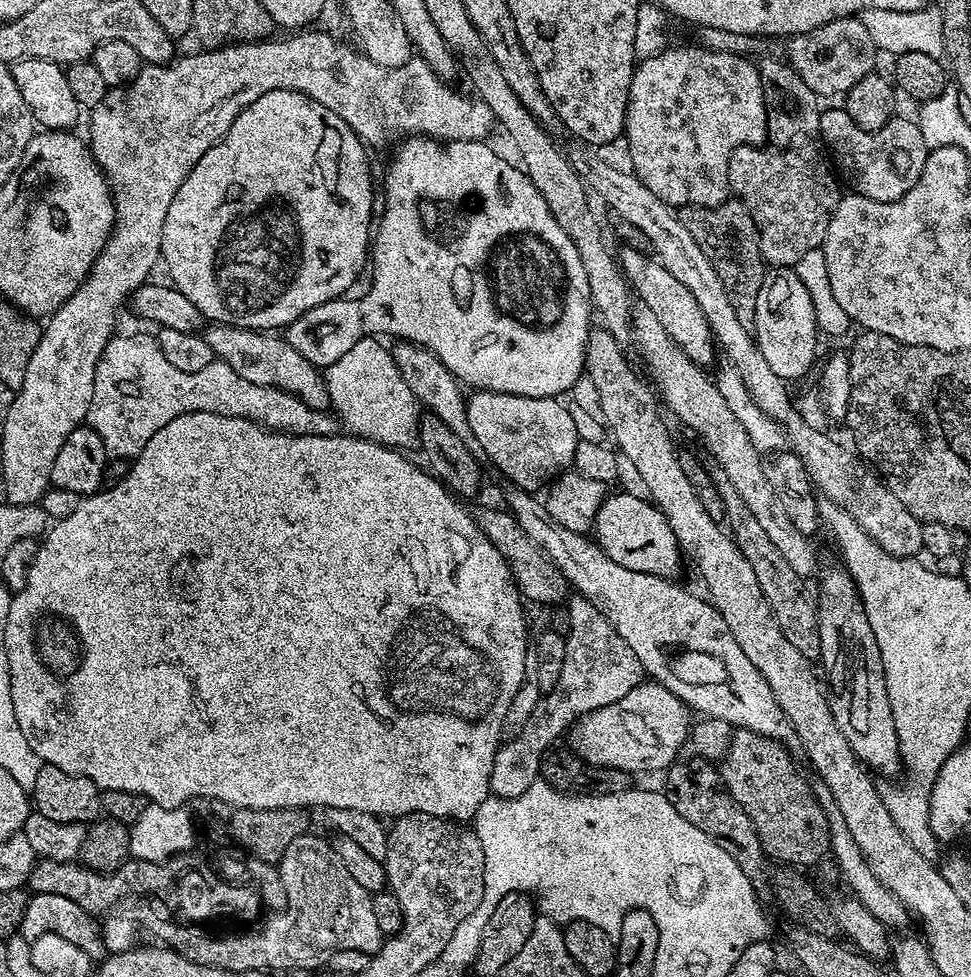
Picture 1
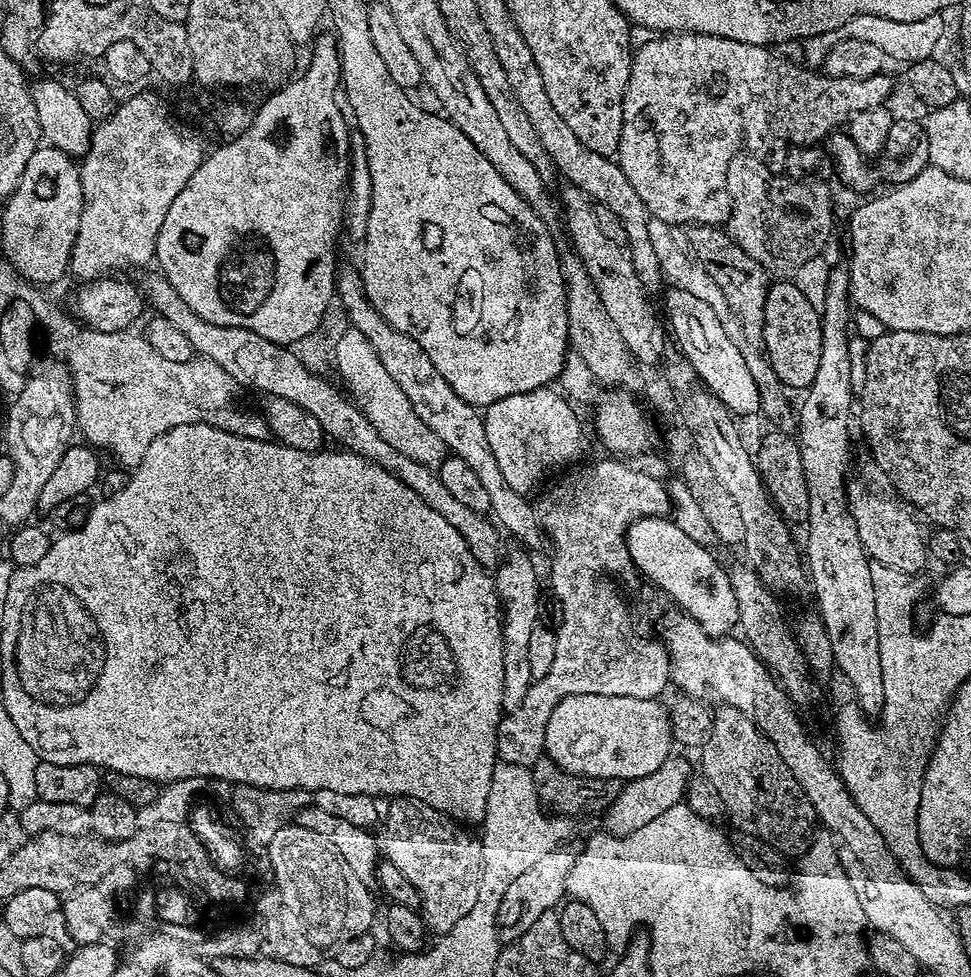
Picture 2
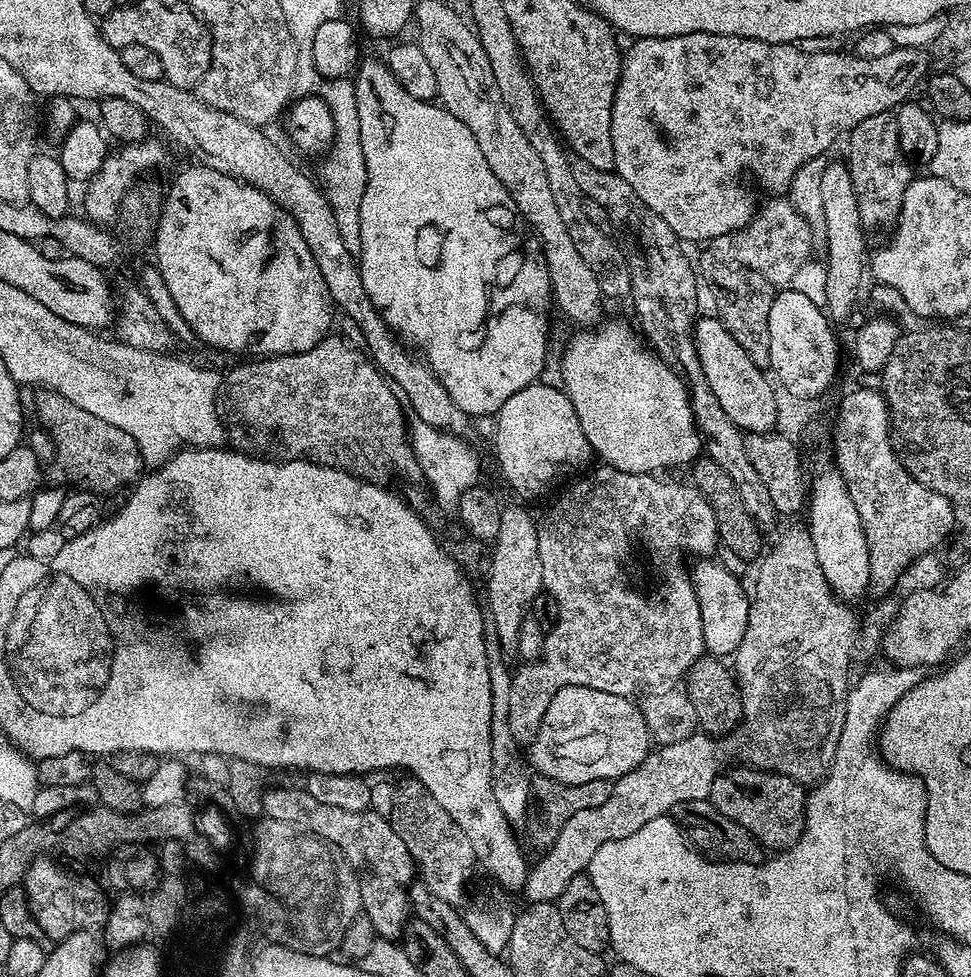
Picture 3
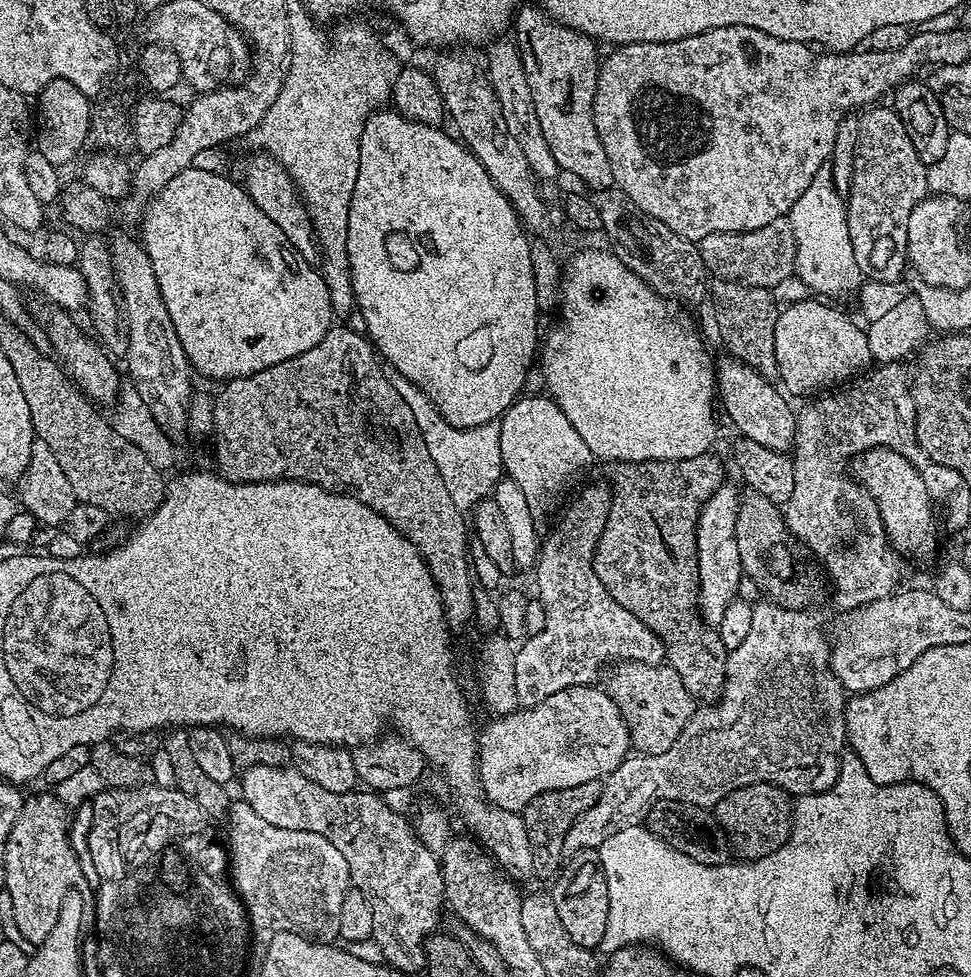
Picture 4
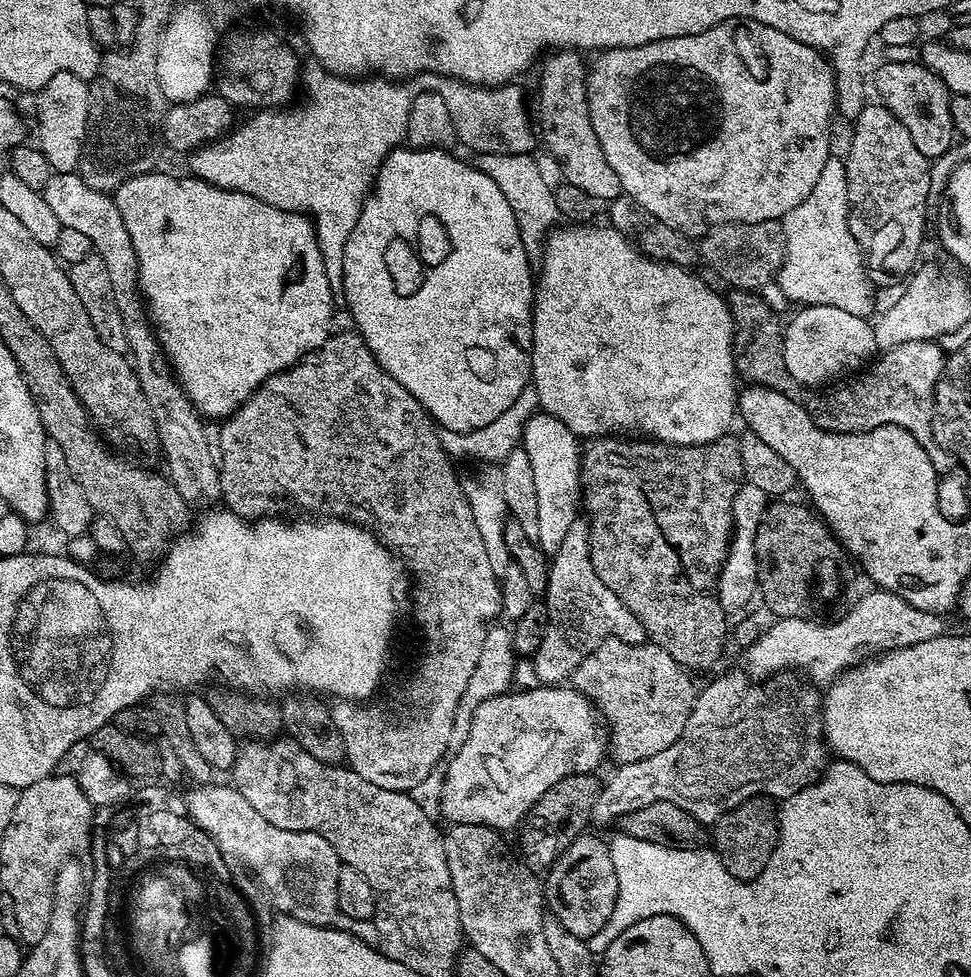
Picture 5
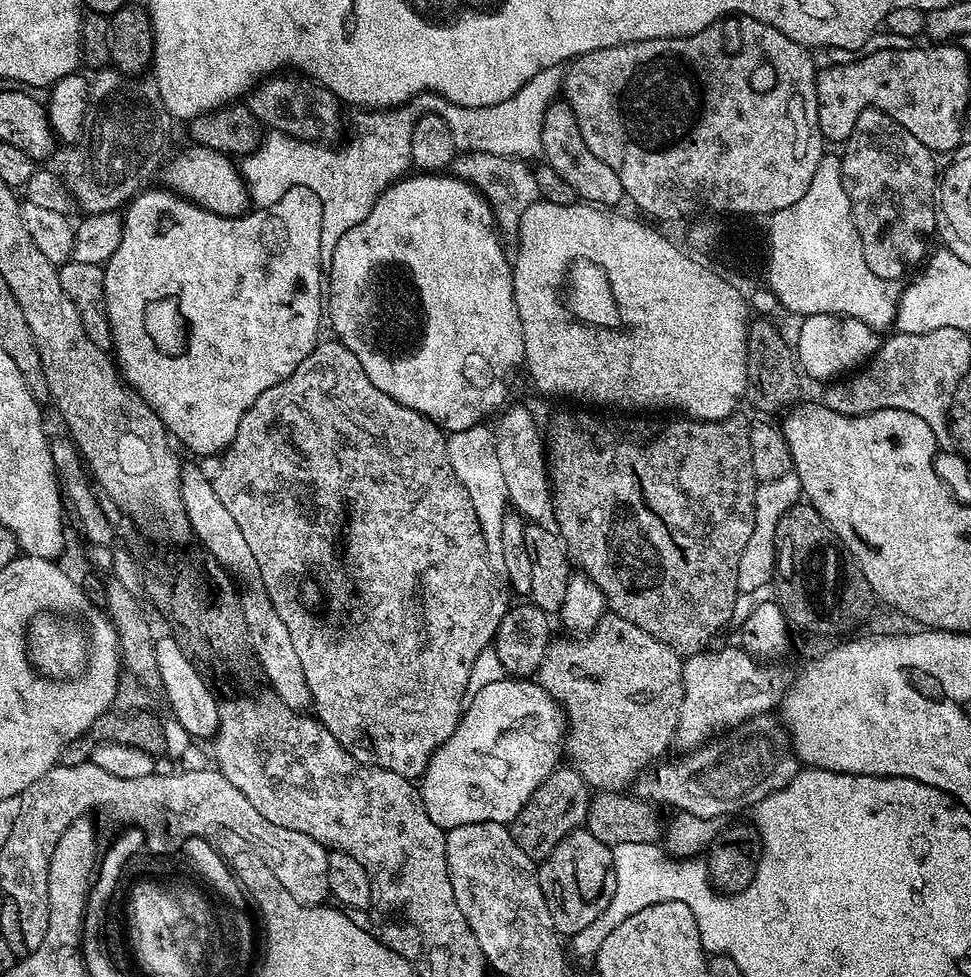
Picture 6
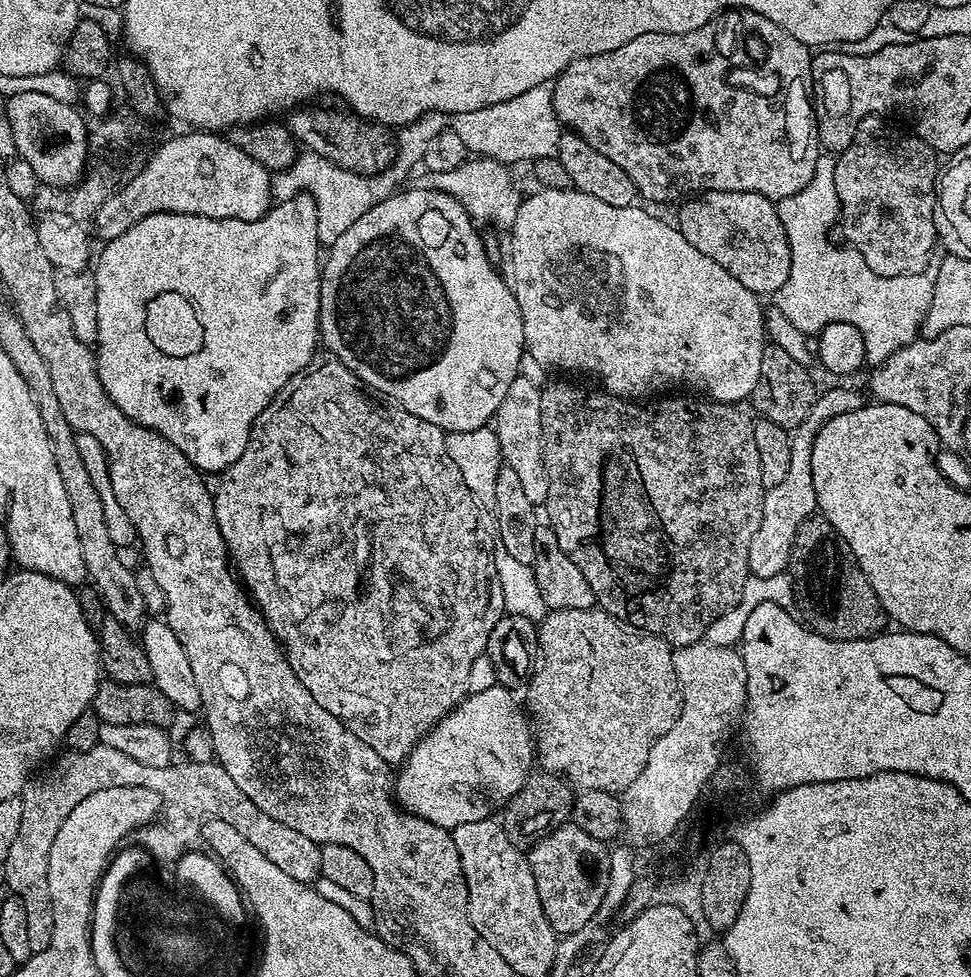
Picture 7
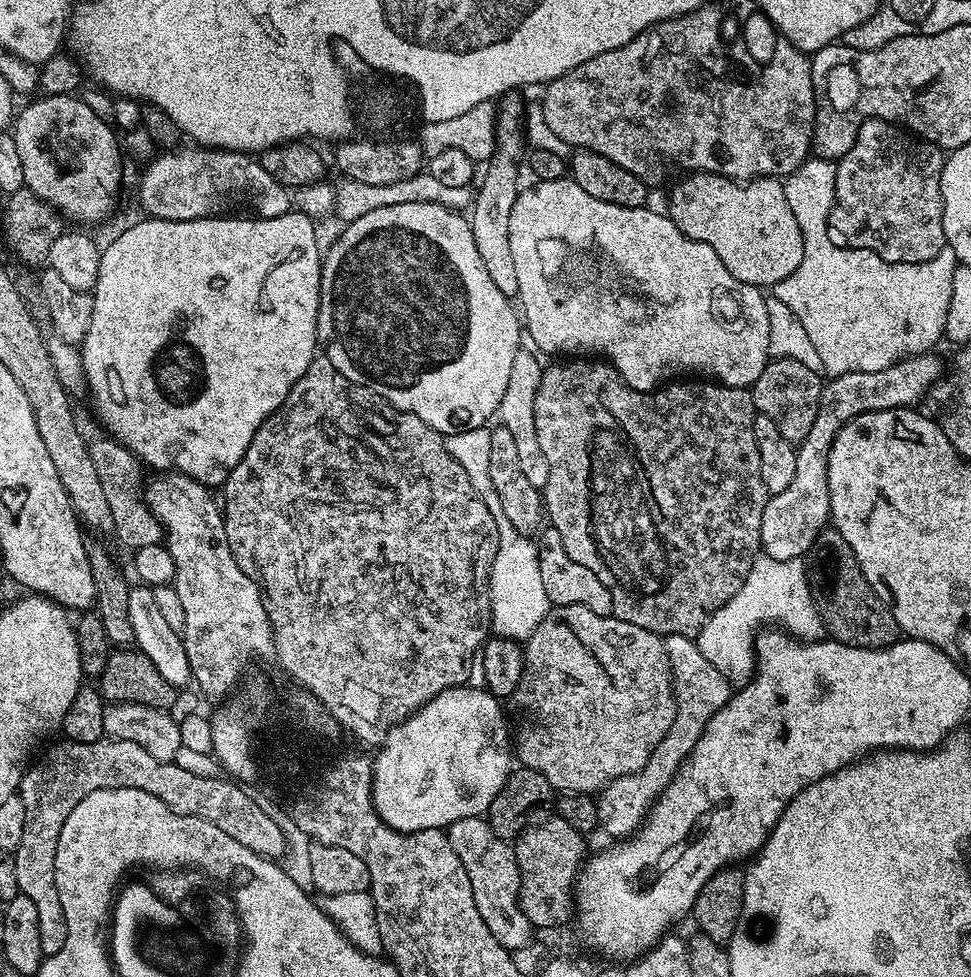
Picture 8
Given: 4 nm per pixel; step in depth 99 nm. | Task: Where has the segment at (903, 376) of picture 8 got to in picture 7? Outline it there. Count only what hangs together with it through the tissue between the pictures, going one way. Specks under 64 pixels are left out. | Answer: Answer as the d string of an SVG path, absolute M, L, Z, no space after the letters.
M828 388L825 392L823 389L817 395L810 414L806 414L804 421L794 429L792 449L790 450L790 470L786 470L786 475L782 477L782 482L778 482L778 486L765 491L762 522L758 526L758 534L754 534L754 538L750 538L748 570L755 579L774 578L789 567L792 560L792 547L798 542L796 539L798 530L802 526L802 522L812 519L817 511L814 482L810 474L810 456L812 443L818 430L822 430L822 426L826 422L830 422L830 418L834 418L838 414L846 414L850 410L863 408L865 403L865 397L860 397L852 388Z

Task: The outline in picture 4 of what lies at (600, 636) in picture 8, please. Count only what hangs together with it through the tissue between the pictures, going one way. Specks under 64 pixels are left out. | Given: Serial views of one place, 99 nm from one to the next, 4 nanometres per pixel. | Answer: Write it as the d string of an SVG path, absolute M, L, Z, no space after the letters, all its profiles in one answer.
M622 660L613 668L616 669L608 676L606 691L626 722L632 748L646 756L670 750L694 711L694 701L686 686L682 686L682 678L678 678L671 666L637 660Z

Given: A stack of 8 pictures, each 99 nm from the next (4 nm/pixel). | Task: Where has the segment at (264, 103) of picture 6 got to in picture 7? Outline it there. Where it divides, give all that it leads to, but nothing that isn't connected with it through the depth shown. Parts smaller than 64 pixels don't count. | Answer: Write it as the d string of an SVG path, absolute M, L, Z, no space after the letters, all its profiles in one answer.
M312 106L297 107L286 116L286 126L292 131L292 137L307 151L334 162L340 168L357 172L359 176L373 176L392 167L396 158L396 141L385 125L369 122L351 111L308 107Z

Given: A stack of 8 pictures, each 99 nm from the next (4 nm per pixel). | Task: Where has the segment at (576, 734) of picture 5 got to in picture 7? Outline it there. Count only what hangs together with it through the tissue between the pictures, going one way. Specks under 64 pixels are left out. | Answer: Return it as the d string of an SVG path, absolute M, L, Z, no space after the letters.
M502 687L491 688L490 690L482 690L481 692L473 692L464 697L464 701L454 709L453 712L447 712L433 728L431 728L424 737L422 737L404 763L399 765L398 771L394 776L394 799L397 804L406 812L413 812L418 818L422 818L426 822L434 822L434 826L442 826L449 830L464 825L466 822L478 822L495 817L497 813L503 809L504 805L510 802L510 798L514 794L518 794L518 790L524 785L530 773L534 768L534 741L532 738L532 725L526 715L525 709L515 700L513 693L509 689Z

